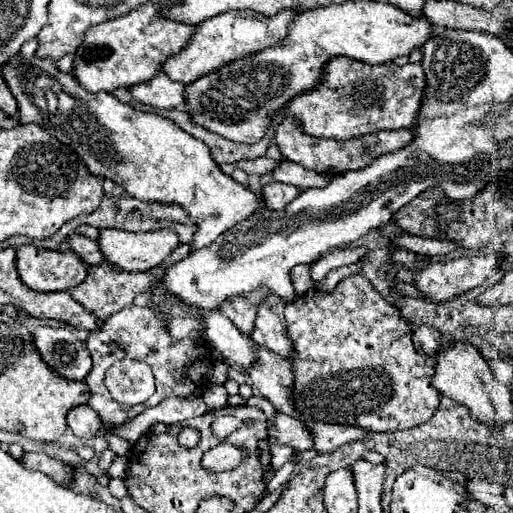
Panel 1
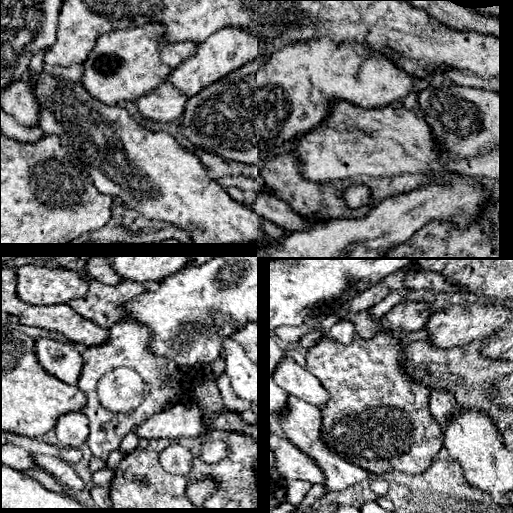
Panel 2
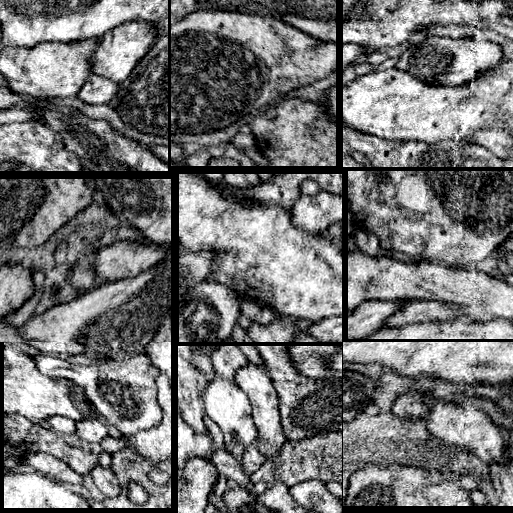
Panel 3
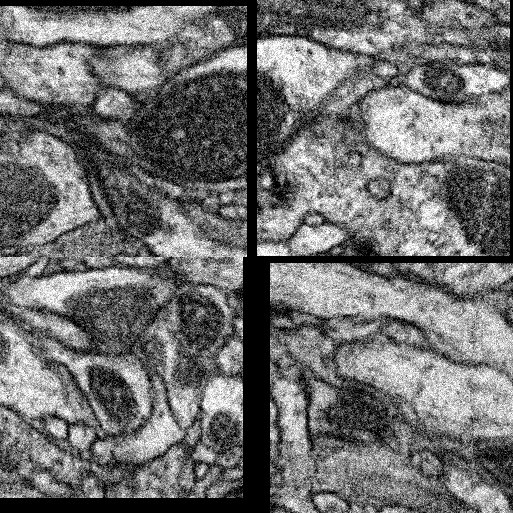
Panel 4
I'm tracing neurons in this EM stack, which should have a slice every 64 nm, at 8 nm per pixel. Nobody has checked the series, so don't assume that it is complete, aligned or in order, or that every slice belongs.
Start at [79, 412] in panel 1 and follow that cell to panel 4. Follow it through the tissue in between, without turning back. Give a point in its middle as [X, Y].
[58, 429]

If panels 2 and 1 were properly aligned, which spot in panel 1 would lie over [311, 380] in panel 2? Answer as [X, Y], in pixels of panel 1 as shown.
[291, 342]

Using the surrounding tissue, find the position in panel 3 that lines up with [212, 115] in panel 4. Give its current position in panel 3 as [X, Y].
[184, 72]

